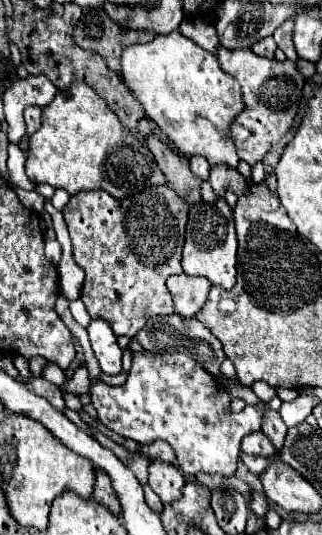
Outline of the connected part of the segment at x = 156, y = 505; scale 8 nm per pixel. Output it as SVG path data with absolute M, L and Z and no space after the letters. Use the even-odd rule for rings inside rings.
M145 485L143 489L145 489L145 501L147 501L147 505L149 505L157 515L161 515L161 513L163 513L163 503L161 503L161 499L153 493L153 489L151 489L149 485Z

